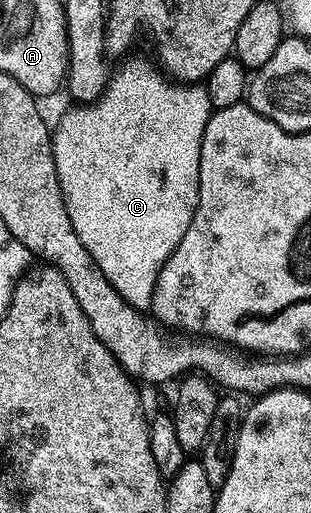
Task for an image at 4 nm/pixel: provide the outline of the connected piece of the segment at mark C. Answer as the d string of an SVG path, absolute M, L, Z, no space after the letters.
M132 62L129 66L121 65L112 75L108 89L91 104L80 104L77 110L68 110L60 118L60 123L51 131L54 164L58 172L60 187L64 193L64 203L72 221L74 232L78 232L78 240L94 256L94 264L102 268L106 280L135 310L147 311L152 305L154 288L158 280L158 272L162 264L166 264L168 257L178 248L182 236L186 236L186 228L190 228L190 220L194 220L194 212L198 208L200 195L200 153L202 152L202 132L206 132L208 118L214 111L208 99L207 89L200 84L177 84L166 80L163 73L158 72L155 65L147 66L144 62Z

